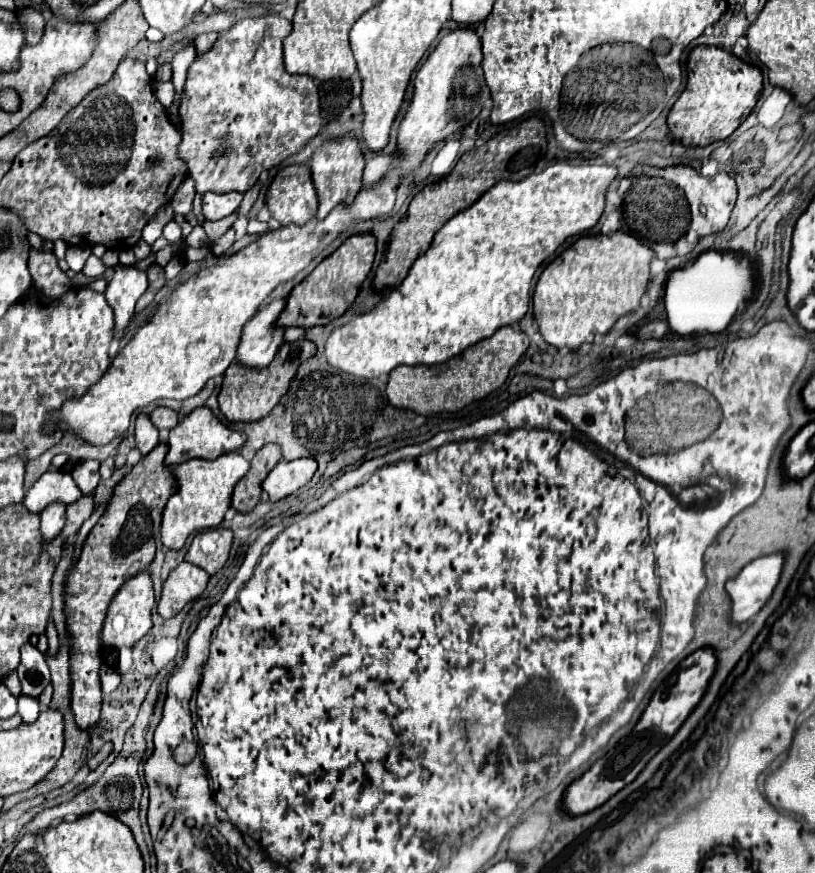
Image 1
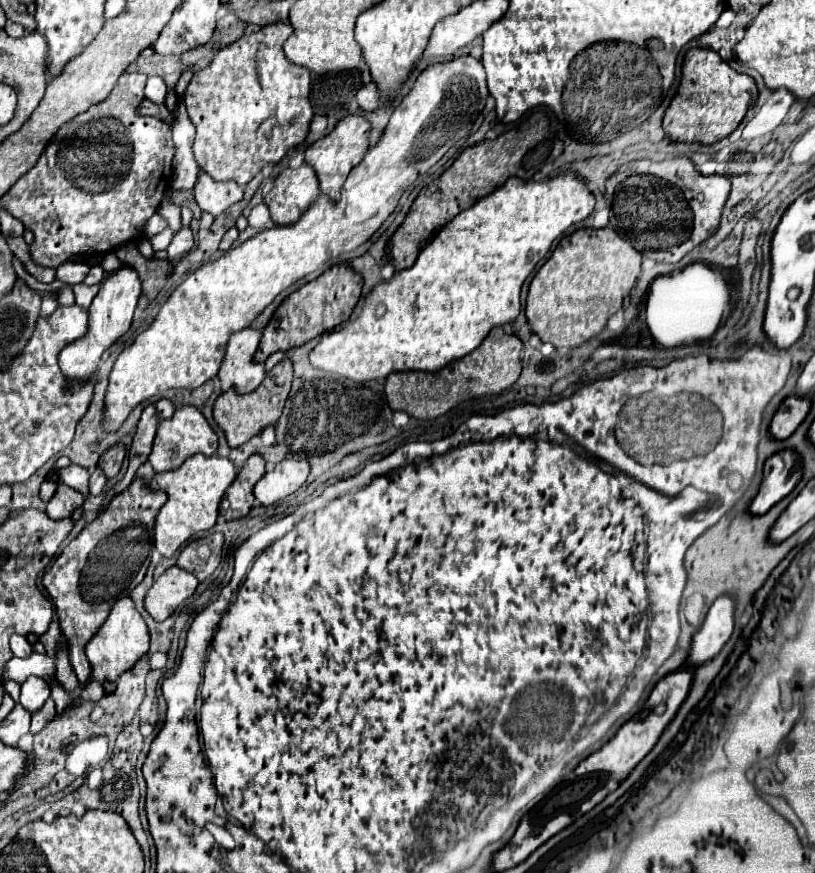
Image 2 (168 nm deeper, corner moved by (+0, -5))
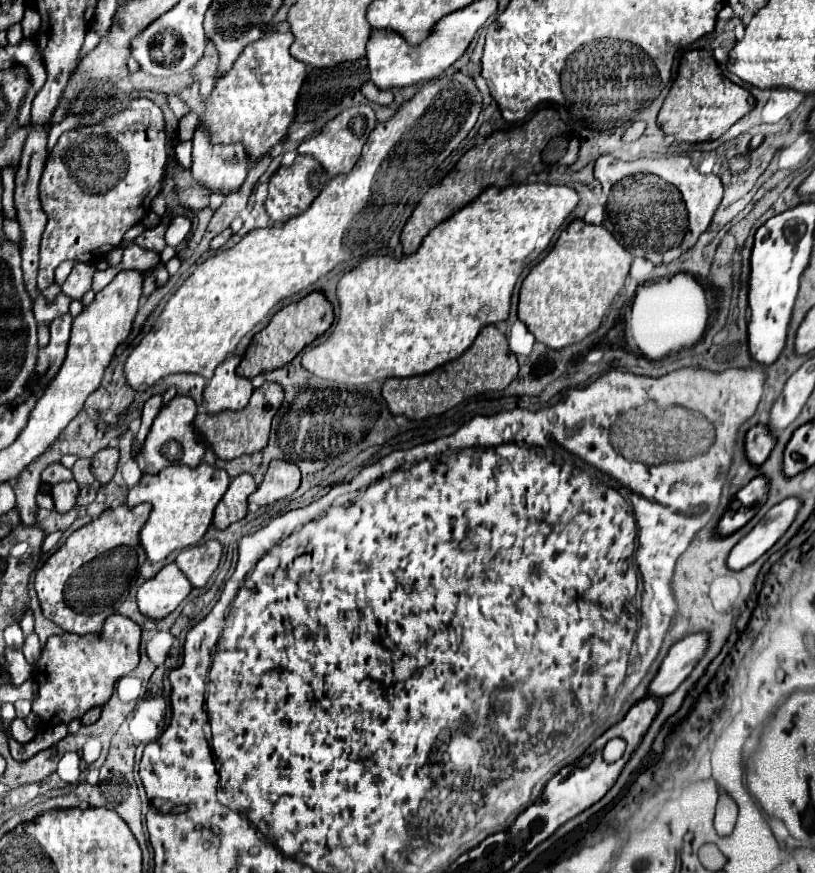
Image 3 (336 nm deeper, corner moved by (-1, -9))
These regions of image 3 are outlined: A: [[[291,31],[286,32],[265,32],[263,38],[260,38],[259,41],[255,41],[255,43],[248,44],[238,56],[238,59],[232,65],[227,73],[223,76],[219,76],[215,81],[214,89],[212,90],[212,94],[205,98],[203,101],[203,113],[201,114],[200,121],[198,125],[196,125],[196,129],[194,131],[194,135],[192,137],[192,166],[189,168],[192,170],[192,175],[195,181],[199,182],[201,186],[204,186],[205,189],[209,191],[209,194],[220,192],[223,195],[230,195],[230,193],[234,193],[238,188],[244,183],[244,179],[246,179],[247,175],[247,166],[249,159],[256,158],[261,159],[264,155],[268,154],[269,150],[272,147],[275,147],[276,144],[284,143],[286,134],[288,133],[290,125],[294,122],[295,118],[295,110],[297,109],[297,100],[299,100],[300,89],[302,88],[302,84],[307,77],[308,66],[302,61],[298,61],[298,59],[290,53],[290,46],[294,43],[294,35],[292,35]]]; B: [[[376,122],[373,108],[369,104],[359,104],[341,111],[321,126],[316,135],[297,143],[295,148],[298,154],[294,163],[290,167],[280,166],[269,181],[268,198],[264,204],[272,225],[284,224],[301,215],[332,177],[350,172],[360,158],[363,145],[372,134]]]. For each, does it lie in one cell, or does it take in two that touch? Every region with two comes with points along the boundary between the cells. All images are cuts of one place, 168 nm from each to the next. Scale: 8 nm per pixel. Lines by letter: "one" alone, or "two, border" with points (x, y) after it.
A: two, border (201, 117), (209, 127), (210, 139), (213, 142), (227, 143), (239, 141), (250, 158)
B: two, border (298, 154), (311, 155), (330, 178)

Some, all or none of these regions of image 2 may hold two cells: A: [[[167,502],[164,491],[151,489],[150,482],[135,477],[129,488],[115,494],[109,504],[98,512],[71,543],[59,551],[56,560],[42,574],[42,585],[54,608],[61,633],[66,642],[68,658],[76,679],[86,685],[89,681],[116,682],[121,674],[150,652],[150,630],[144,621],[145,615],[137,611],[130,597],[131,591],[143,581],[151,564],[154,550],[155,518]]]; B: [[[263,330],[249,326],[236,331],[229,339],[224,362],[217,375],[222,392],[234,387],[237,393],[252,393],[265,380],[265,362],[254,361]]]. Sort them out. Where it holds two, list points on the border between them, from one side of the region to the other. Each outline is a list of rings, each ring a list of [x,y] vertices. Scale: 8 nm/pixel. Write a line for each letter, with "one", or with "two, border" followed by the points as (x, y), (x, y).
A: two, border (129, 595), (122, 595), (110, 607), (105, 620), (84, 646), (92, 679)
B: one

